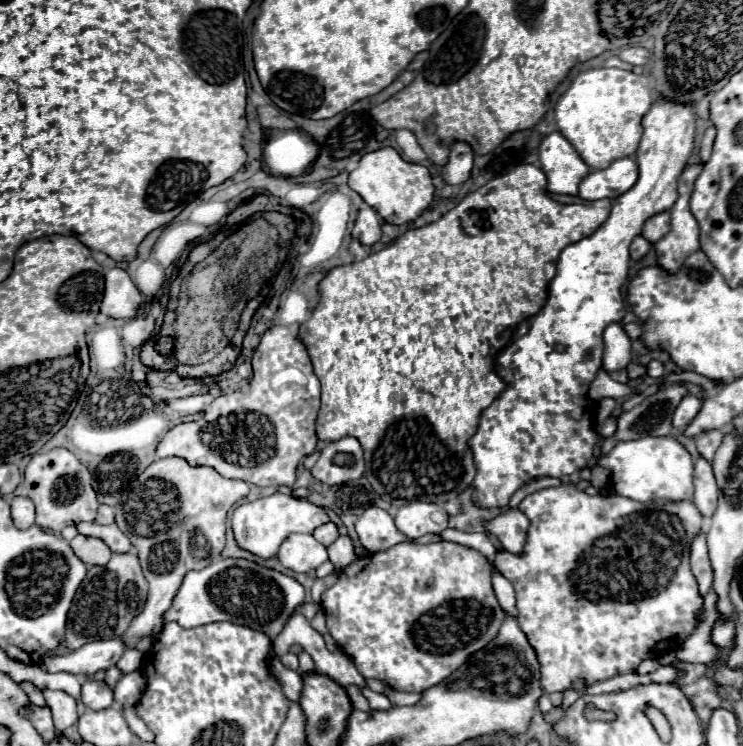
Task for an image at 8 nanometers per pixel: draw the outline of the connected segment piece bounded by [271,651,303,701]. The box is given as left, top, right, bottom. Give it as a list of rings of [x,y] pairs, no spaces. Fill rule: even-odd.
[[[271,651],[273,655],[273,673],[277,673],[277,679],[281,681],[281,687],[285,689],[285,695],[291,699],[291,701],[299,701],[301,697],[301,689],[303,689],[303,677],[297,673],[297,671],[289,671],[287,667],[281,665],[281,661],[277,659],[277,655]]]

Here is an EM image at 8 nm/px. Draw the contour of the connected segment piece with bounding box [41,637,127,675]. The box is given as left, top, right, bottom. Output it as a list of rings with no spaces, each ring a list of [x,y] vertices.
[[[121,637],[112,640],[94,641],[89,645],[83,644],[81,649],[71,651],[67,655],[49,655],[41,661],[41,669],[47,673],[67,671],[73,675],[93,675],[101,669],[113,667],[121,655],[125,653],[127,645]]]

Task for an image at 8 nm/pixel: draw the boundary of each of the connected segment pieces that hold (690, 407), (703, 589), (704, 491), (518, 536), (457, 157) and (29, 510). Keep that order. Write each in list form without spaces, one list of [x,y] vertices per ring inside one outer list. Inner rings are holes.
[[[685,395],[683,401],[679,403],[679,407],[675,409],[673,427],[683,429],[685,425],[689,425],[695,419],[695,415],[699,413],[699,409],[701,409],[701,399],[697,399],[693,395]]]
[[[705,535],[695,537],[695,541],[691,545],[691,571],[699,583],[699,595],[707,595],[711,591],[711,583],[713,583],[713,569],[711,569],[709,555],[707,555]]]
[[[699,457],[695,463],[693,471],[693,485],[695,485],[695,497],[693,503],[701,511],[703,517],[711,517],[717,509],[717,499],[719,499],[719,489],[711,471],[711,463]]]
[[[509,509],[507,513],[495,517],[493,521],[487,523],[487,533],[495,533],[503,545],[505,551],[513,555],[521,555],[527,539],[527,529],[531,521],[519,511],[519,509]]]
[[[455,143],[451,147],[449,163],[441,169],[441,177],[449,185],[457,185],[469,179],[473,167],[473,151],[467,143]]]
[[[13,497],[11,517],[17,529],[29,529],[35,523],[35,505],[29,497]]]

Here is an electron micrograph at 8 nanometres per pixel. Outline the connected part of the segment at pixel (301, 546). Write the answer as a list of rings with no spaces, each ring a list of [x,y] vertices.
[[[295,533],[283,541],[277,557],[283,567],[295,573],[309,573],[311,569],[317,569],[327,561],[327,549],[319,541],[315,541],[313,535]]]

